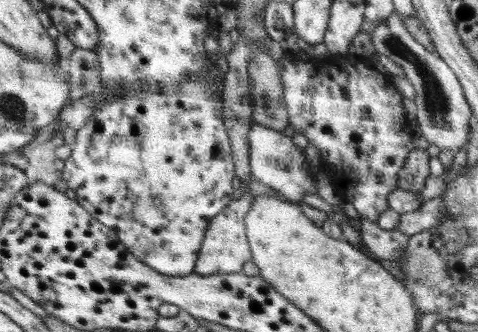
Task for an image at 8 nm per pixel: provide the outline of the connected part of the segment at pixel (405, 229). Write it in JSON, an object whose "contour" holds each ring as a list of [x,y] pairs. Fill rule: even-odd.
{"contour":[[[433,198],[425,201],[419,209],[411,213],[400,214],[399,223],[394,229],[403,232],[406,236],[412,236],[419,234],[420,231],[432,229],[433,226],[439,226],[447,215],[449,213],[444,199]]]}

